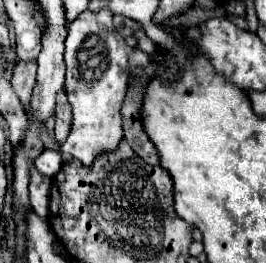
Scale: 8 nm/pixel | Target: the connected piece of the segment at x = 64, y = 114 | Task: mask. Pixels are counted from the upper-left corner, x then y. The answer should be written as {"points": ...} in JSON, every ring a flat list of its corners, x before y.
{"points":[[60,90,60,94,56,96,56,128,54,128,54,136,60,144,66,142,70,126,72,126,72,112,70,112,64,90]]}

